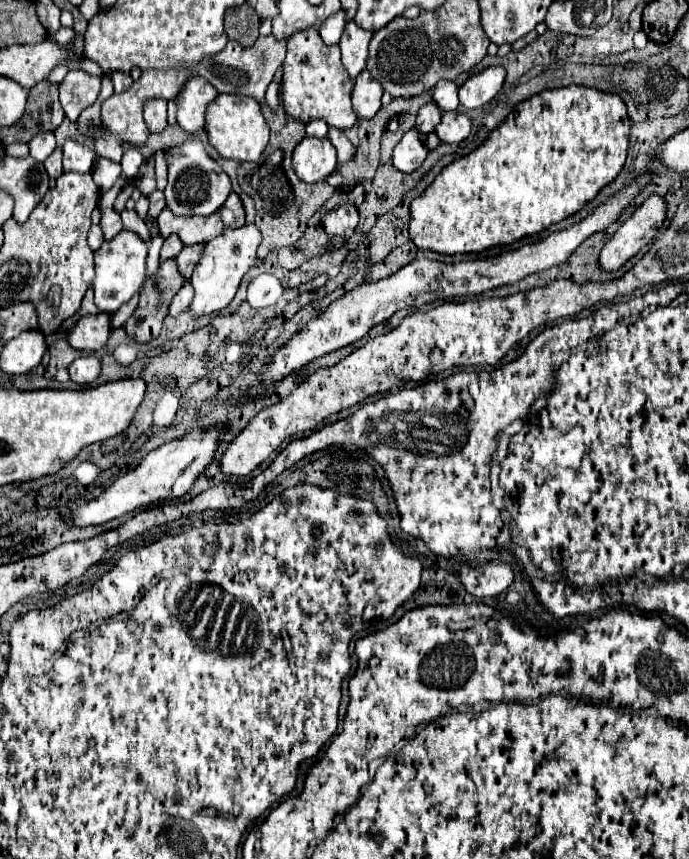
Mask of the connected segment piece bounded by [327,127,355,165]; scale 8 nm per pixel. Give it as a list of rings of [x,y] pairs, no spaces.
[[[331,127],[331,129],[329,129],[329,133],[327,133],[327,137],[331,139],[333,147],[337,149],[339,165],[343,165],[343,163],[347,163],[347,161],[351,161],[351,159],[355,157],[355,147],[353,147],[353,143],[345,137],[345,133],[343,133],[343,131],[339,131],[339,129]]]

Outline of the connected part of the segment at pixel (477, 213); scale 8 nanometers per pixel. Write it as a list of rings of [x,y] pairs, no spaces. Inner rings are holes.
[[[567,85],[561,89],[547,89],[541,91],[525,101],[521,101],[517,107],[513,107],[513,111],[505,117],[505,121],[495,127],[495,131],[485,139],[483,145],[479,145],[475,151],[471,151],[465,157],[455,159],[453,163],[449,163],[447,167],[441,169],[441,173],[435,177],[435,181],[411,203],[411,221],[409,221],[409,237],[411,241],[419,247],[419,249],[429,249],[435,253],[445,253],[445,255],[455,255],[455,253],[481,253],[489,247],[495,245],[509,245],[517,239],[523,239],[525,235],[533,235],[539,233],[543,229],[547,229],[553,223],[559,223],[561,219],[577,213],[585,203],[589,203],[607,183],[611,183],[619,171],[625,165],[625,157],[627,157],[627,145],[629,145],[629,115],[627,115],[627,107],[621,105],[621,97],[615,93],[605,93],[605,91],[597,91],[591,87],[583,87],[583,85]]]

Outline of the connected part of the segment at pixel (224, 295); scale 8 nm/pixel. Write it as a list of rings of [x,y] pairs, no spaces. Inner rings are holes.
[[[253,223],[243,225],[239,229],[227,229],[221,235],[217,235],[213,241],[203,243],[201,259],[197,261],[193,275],[191,275],[191,285],[195,289],[195,295],[193,295],[189,313],[193,317],[211,315],[215,311],[225,309],[233,301],[243,275],[255,263],[255,251],[257,251],[259,243],[261,243],[261,233]]]

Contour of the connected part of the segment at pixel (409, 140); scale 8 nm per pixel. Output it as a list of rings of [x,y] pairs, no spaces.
[[[411,129],[403,135],[403,139],[395,145],[391,163],[401,173],[413,173],[425,161],[429,149],[425,143],[425,135],[417,129]]]

